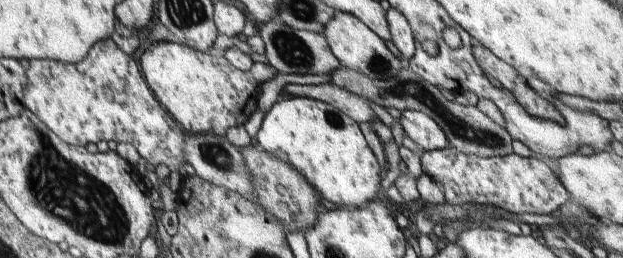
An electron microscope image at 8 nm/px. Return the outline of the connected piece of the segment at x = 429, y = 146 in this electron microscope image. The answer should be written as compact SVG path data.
M406 109L401 111L399 123L407 134L422 151L446 149L449 144L444 131L423 112Z

